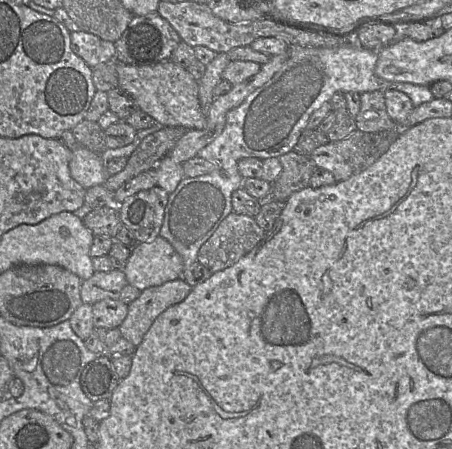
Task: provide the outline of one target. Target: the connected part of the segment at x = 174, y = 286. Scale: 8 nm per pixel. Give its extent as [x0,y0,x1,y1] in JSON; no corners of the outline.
[118,278,192,347]

